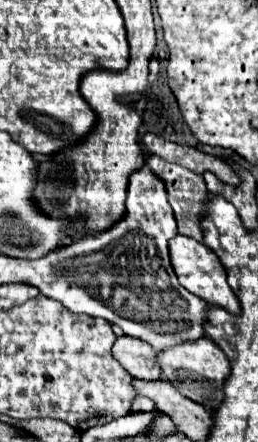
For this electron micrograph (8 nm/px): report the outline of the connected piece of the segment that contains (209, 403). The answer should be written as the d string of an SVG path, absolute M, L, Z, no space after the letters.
M199 337L195 341L183 341L175 347L163 349L157 353L157 363L161 365L163 379L171 381L181 395L197 401L205 409L215 409L217 403L221 403L221 383L225 381L225 375L229 375L229 361L211 339Z

